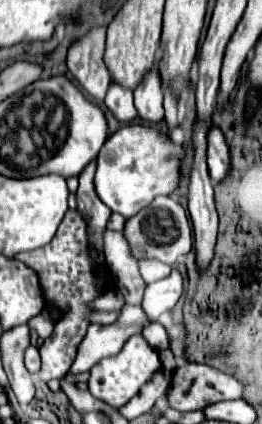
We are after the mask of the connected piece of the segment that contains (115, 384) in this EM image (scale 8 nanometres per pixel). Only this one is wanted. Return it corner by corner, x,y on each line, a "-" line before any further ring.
134,334
132,338
128,338
128,342
124,344
124,348
110,358
102,358
96,366
92,366
90,370
90,380
88,380
88,390
94,398
106,402
112,408
122,408
124,404
128,404
130,398
134,398
140,388
154,378
154,374
162,370
162,362
158,352
140,336

